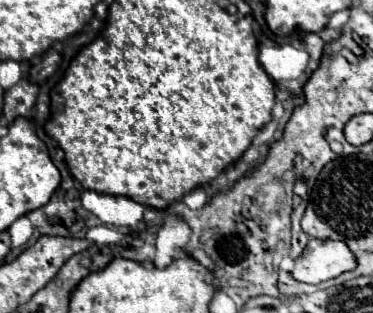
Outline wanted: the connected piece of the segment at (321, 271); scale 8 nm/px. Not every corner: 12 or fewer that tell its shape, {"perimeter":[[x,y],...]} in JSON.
{"perimeter":[[314,238],[292,276],[318,284],[354,268],[344,242]]}

